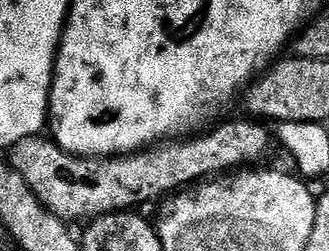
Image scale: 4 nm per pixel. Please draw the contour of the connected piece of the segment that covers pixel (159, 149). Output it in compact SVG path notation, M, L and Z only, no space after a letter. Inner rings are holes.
M230 121L204 137L198 137L192 141L178 139L167 142L170 143L168 145L162 143L142 152L133 152L131 155L78 156L57 147L55 142L43 143L42 140L43 138L40 137L32 137L21 142L18 147L21 157L32 162L28 171L26 170L28 185L49 211L54 212L60 220L67 223L142 207L142 199L147 199L150 203L155 202L158 197L170 192L173 194L192 181L196 183L207 178L206 175L210 173L224 171L246 161L252 161L264 154L270 145L270 135L267 129L252 121Z

